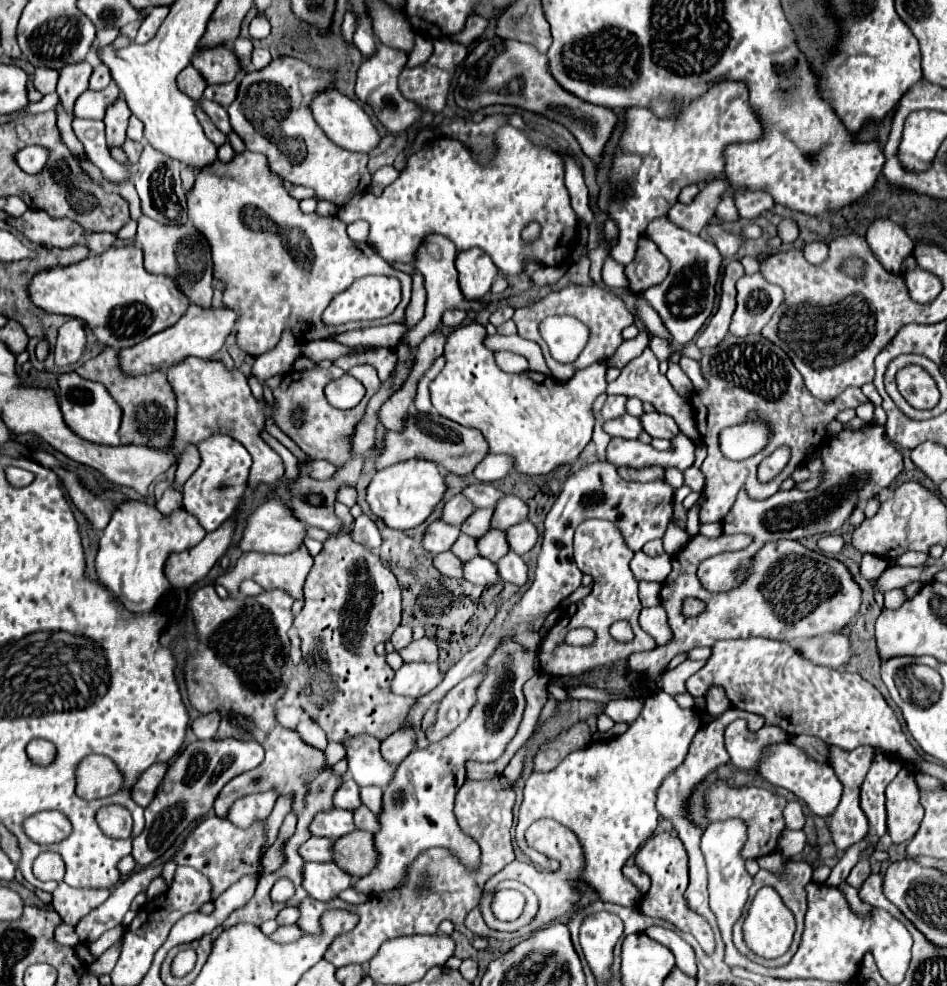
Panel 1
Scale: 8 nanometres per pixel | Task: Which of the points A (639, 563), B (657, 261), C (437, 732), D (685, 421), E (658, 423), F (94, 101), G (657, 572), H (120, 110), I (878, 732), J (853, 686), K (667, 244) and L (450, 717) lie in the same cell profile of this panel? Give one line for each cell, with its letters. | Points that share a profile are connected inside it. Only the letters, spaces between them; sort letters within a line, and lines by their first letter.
A G
B
C L
D
E
F
H
I J
K

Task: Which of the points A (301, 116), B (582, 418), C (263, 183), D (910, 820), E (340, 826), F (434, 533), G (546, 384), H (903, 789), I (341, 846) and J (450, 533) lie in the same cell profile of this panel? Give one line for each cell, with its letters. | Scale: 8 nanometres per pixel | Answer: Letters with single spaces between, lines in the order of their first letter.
A
B G
C
D H
E
F J
I

